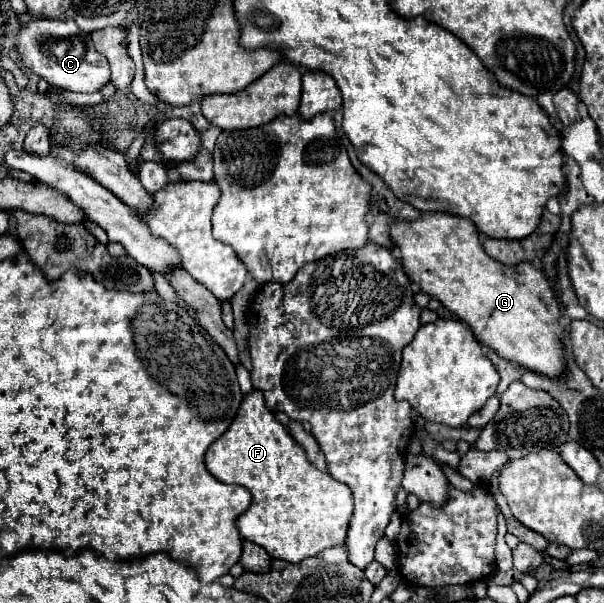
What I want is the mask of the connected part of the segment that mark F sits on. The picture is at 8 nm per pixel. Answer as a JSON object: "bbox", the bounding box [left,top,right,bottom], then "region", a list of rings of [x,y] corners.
{"bbox":[206,391,352,563],"region":[[[260,391],[244,395],[228,431],[208,447],[206,469],[218,481],[246,487],[252,493],[252,503],[236,519],[236,527],[242,539],[264,547],[270,557],[300,563],[326,547],[344,543],[352,517],[348,485],[308,463],[304,449],[266,409]]]}

